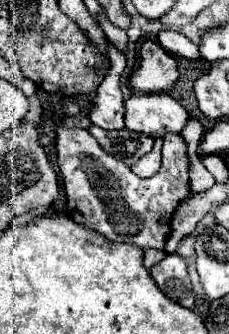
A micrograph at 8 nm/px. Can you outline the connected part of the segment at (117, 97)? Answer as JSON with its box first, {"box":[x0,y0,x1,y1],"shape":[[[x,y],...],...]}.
{"box":[89,39,125,129],"shape":[[[107,39],[109,59],[111,59],[111,71],[99,85],[93,101],[91,101],[91,113],[89,119],[93,125],[99,125],[101,129],[123,129],[123,95],[119,89],[119,75],[125,69],[125,55]]]}

